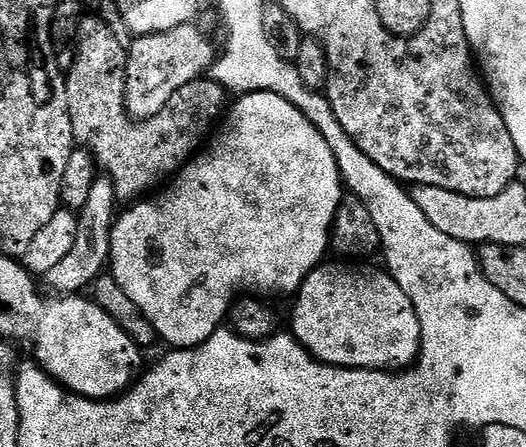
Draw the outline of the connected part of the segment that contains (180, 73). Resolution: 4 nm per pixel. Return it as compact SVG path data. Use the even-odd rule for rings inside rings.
M184 23L175 29L160 31L154 35L139 35L132 41L134 43L130 42L127 47L129 60L125 70L125 107L134 120L150 119L159 114L167 101L171 101L171 97L179 93L179 89L183 89L183 85L202 78L212 68L219 54L218 48L213 48L212 41L193 23Z

